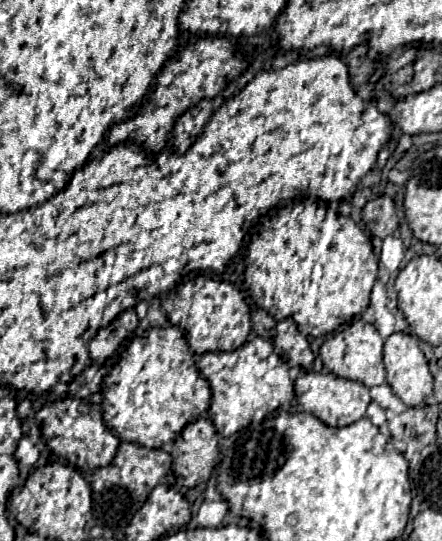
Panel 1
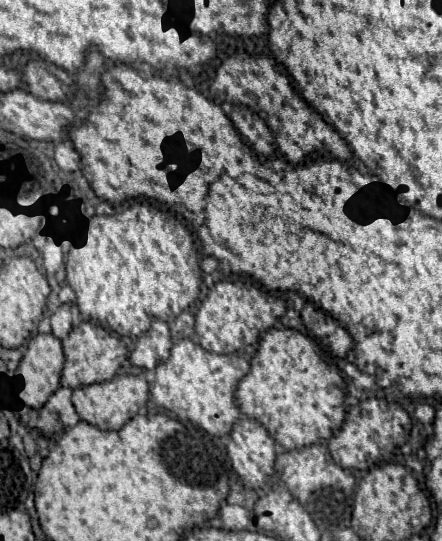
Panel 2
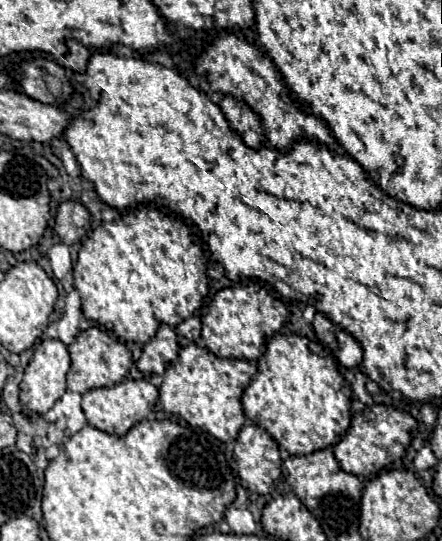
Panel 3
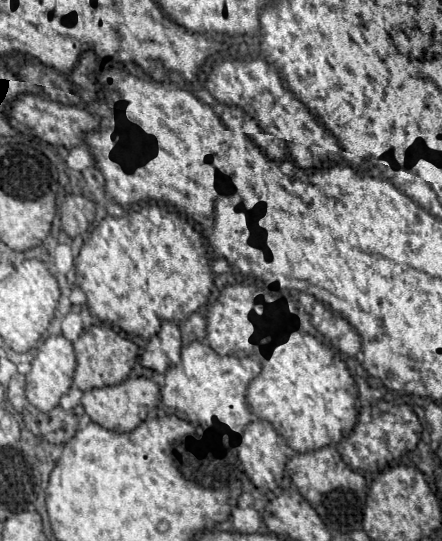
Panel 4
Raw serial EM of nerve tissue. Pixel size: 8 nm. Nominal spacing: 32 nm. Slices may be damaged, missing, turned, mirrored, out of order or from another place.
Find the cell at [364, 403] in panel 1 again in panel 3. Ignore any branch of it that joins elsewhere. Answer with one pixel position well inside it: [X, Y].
[115, 409]

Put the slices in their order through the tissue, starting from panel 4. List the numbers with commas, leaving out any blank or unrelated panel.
4, 2, 3, 1

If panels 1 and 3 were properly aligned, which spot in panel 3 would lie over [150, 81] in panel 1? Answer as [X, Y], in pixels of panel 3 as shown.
[282, 75]

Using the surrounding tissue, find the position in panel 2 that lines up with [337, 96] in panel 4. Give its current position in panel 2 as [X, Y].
[347, 98]

